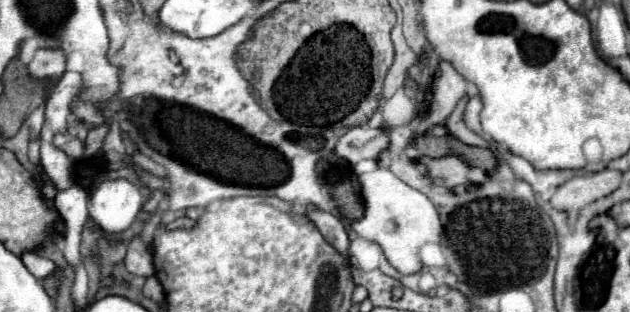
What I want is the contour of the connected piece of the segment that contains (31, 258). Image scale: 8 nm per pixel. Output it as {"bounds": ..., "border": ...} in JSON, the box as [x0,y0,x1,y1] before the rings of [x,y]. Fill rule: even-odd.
{"bounds":[20,251,56,279],"border":[[[22,251],[20,255],[22,263],[26,265],[26,269],[36,277],[36,279],[46,279],[46,275],[50,275],[56,269],[56,263],[44,257],[38,257],[34,251]]]}

